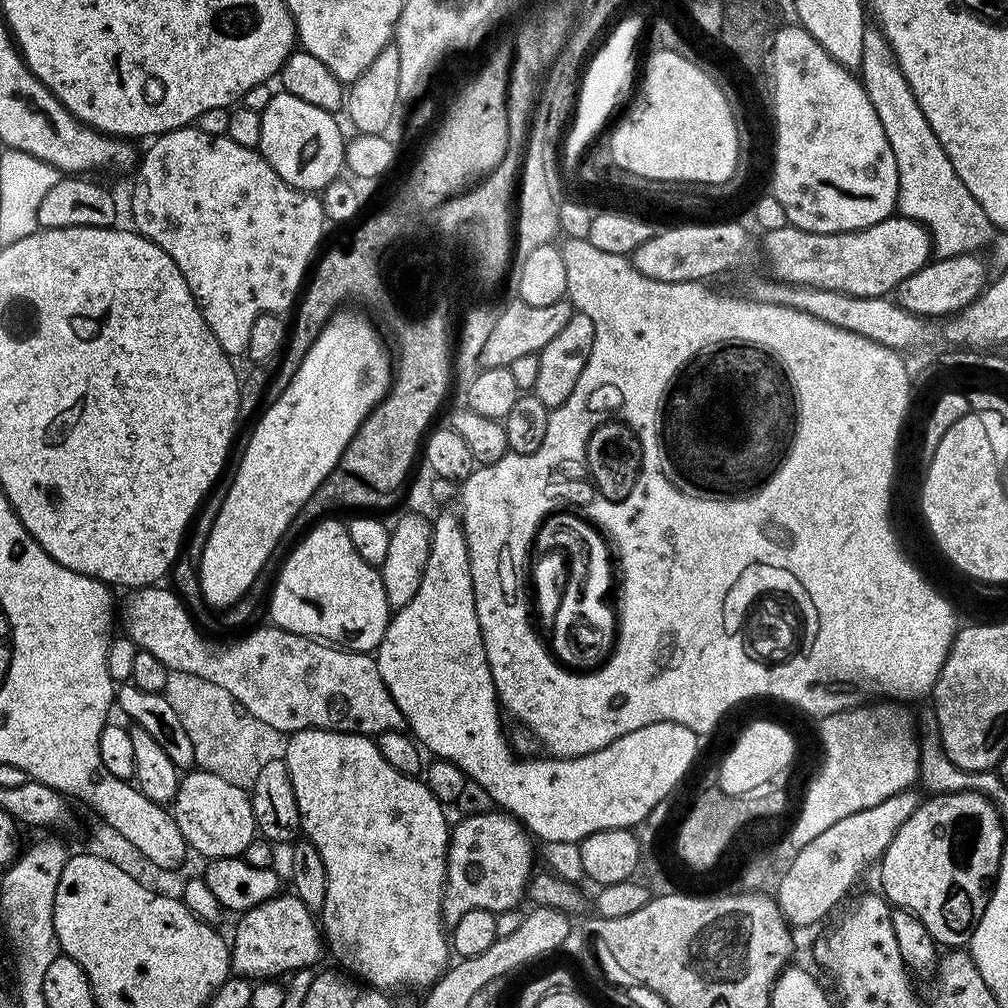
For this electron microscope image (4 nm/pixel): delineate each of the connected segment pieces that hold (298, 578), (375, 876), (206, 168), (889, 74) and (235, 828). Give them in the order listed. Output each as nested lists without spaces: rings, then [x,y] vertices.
[[[324,518],[319,521],[315,526],[308,529],[303,533],[300,545],[293,550],[288,556],[288,561],[280,568],[280,577],[276,580],[276,585],[271,585],[270,598],[272,594],[272,618],[271,623],[281,628],[284,631],[292,631],[294,634],[308,636],[311,639],[325,641],[330,645],[337,645],[343,649],[348,649],[352,652],[375,653],[376,649],[380,647],[382,638],[388,629],[388,621],[390,619],[390,609],[386,602],[386,590],[382,586],[382,578],[377,568],[370,566],[366,562],[362,562],[358,550],[354,550],[354,542],[350,542],[350,534],[347,527],[343,523],[339,524],[339,519]]]
[[[308,728],[302,729],[300,732],[291,733],[288,737],[288,745],[283,759],[284,765],[290,770],[290,782],[294,786],[294,798],[298,798],[298,814],[300,815],[300,826],[303,835],[317,847],[318,853],[322,856],[322,862],[326,868],[326,896],[325,904],[322,911],[322,935],[326,941],[327,947],[332,947],[332,952],[336,955],[335,962],[341,969],[347,970],[353,977],[359,978],[365,985],[369,985],[375,989],[391,990],[390,988],[400,988],[403,984],[409,984],[412,988],[421,988],[427,990],[440,979],[440,975],[444,973],[444,969],[449,967],[450,959],[450,940],[446,935],[446,927],[443,918],[440,915],[440,907],[443,904],[445,876],[447,874],[447,858],[448,858],[448,843],[450,835],[450,821],[444,817],[446,812],[445,805],[440,804],[438,798],[434,796],[428,789],[423,779],[415,776],[407,776],[398,770],[394,770],[394,766],[390,766],[390,762],[386,762],[386,758],[382,758],[382,754],[378,750],[375,739],[369,738],[367,735],[356,735],[354,733],[331,732],[326,729]]]
[[[189,126],[176,128],[172,132],[163,132],[149,144],[152,145],[139,157],[138,167],[135,169],[135,172],[137,171],[136,181],[132,184],[132,220],[136,223],[133,224],[135,231],[150,242],[154,242],[162,250],[166,250],[166,254],[170,254],[170,258],[174,258],[174,266],[178,266],[178,270],[182,270],[182,278],[186,278],[186,286],[190,286],[190,294],[194,294],[194,302],[198,306],[202,318],[206,318],[206,326],[210,326],[214,338],[218,338],[218,346],[222,346],[222,350],[229,356],[247,353],[250,328],[254,324],[254,320],[259,315],[268,313],[286,313],[287,308],[289,307],[289,311],[301,295],[302,285],[309,275],[309,273],[307,274],[308,263],[311,262],[312,255],[315,254],[316,247],[319,246],[320,239],[324,236],[326,219],[321,197],[311,191],[292,188],[278,176],[274,168],[270,166],[270,162],[257,149],[240,146],[228,135],[206,134],[195,126]]]
[[[866,32],[864,60],[858,72],[874,110],[878,110],[878,122],[886,130],[890,150],[894,150],[894,162],[898,162],[896,212],[928,229],[937,257],[963,256],[980,250],[976,248],[991,238],[994,225],[986,218],[986,210],[978,206],[978,198],[962,186],[962,178],[958,178],[958,170],[954,170],[946,150],[942,150],[942,142],[934,138],[922,106],[918,106],[902,70],[892,59],[892,47],[883,32]]]
[[[192,770],[181,775],[170,811],[189,849],[208,860],[243,857],[246,846],[258,836],[251,795],[245,789],[218,778],[217,774]]]

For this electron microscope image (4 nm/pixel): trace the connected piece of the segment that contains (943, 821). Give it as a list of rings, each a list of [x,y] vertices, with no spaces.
[[[945,792],[928,799],[932,800],[925,799],[914,810],[914,814],[910,814],[910,818],[902,823],[879,861],[880,884],[884,887],[882,895],[889,905],[920,919],[937,945],[956,950],[971,941],[992,897],[1002,854],[1006,851],[1006,821],[1000,816],[1000,809],[980,792]]]

